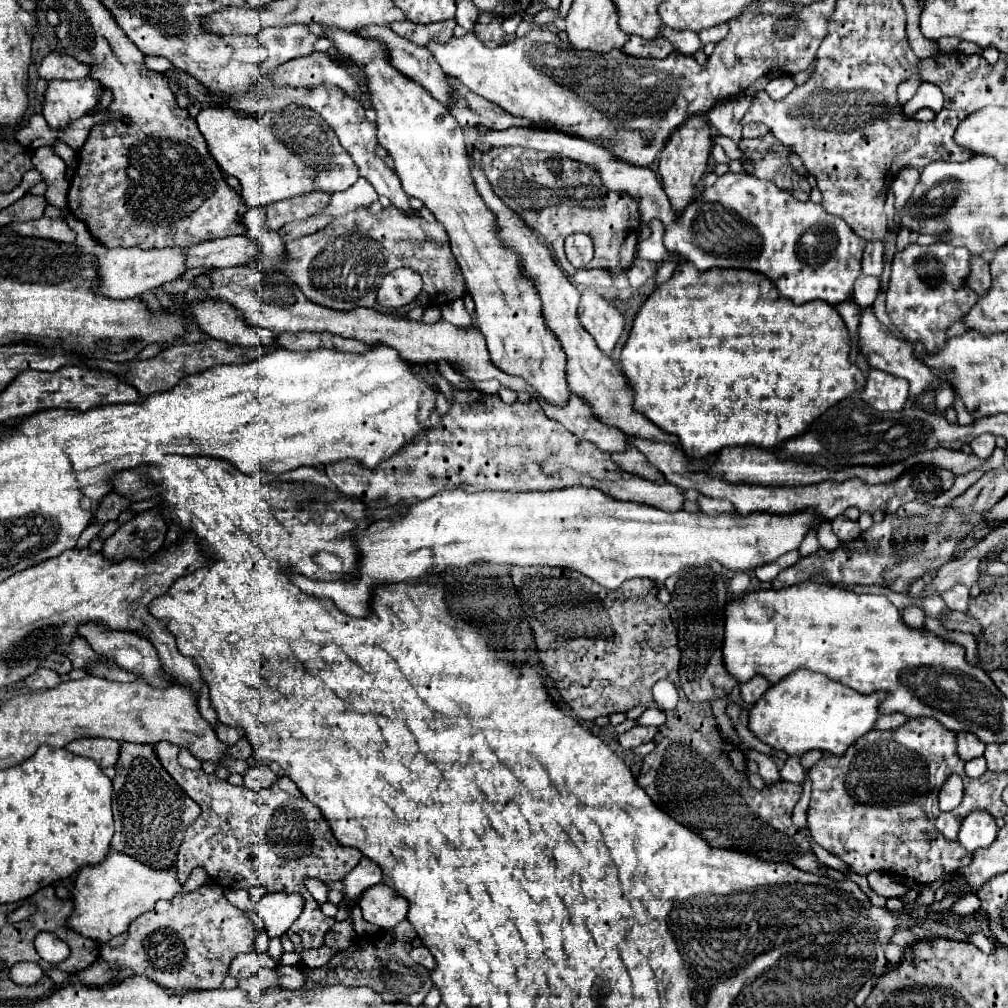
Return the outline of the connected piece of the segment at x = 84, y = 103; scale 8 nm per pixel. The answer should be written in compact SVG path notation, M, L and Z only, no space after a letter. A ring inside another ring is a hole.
M96 79L48 81L42 115L54 131L62 131L70 121L88 115L100 103L102 93L104 87Z

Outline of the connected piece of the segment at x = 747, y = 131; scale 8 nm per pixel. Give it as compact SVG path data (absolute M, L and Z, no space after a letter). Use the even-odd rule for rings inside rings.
M752 123L744 126L742 132L743 138L757 138L770 132L770 129L764 124Z

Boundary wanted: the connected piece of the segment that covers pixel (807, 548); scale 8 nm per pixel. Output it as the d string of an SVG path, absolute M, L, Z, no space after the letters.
M810 533L808 535L808 539L800 545L800 559L804 559L804 557L810 557L810 555L816 555L818 553L818 549L820 549L820 543L814 539L814 535Z

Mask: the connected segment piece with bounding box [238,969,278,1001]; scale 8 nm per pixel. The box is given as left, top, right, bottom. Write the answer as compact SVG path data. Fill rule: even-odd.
M260 969L252 977L246 977L246 979L238 981L238 987L244 989L252 1001L256 1001L262 995L262 991L266 991L270 987L276 987L276 985L278 985L278 975L276 975L274 969L272 971L270 969Z

